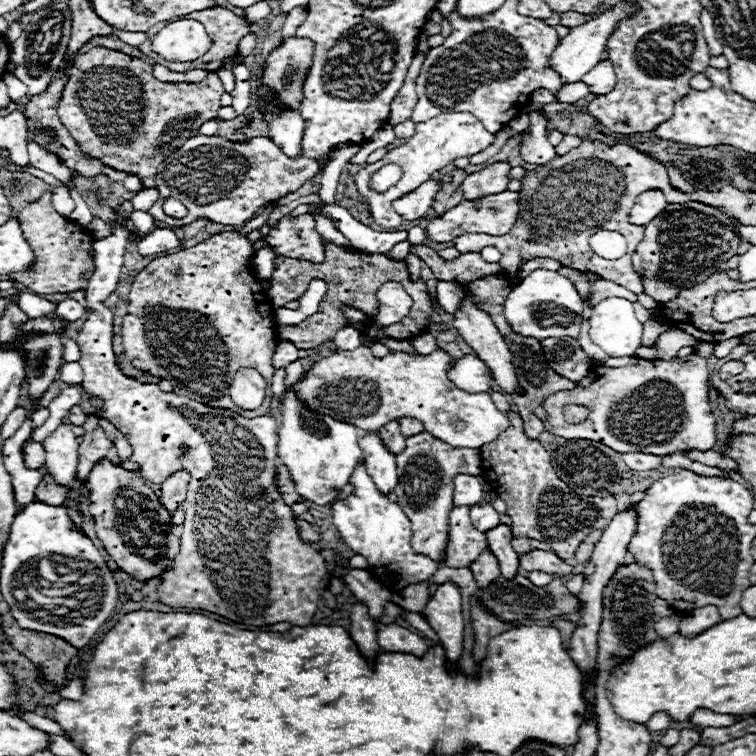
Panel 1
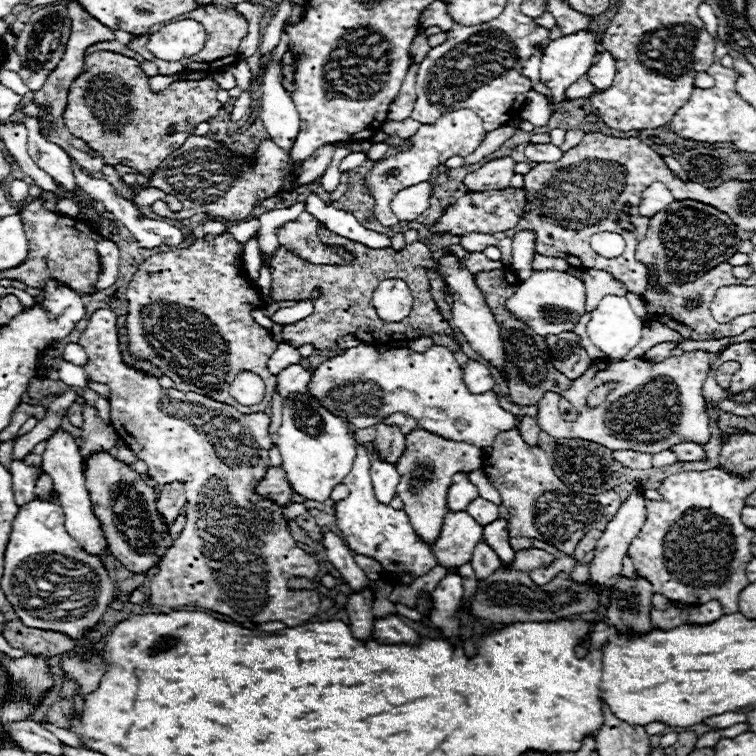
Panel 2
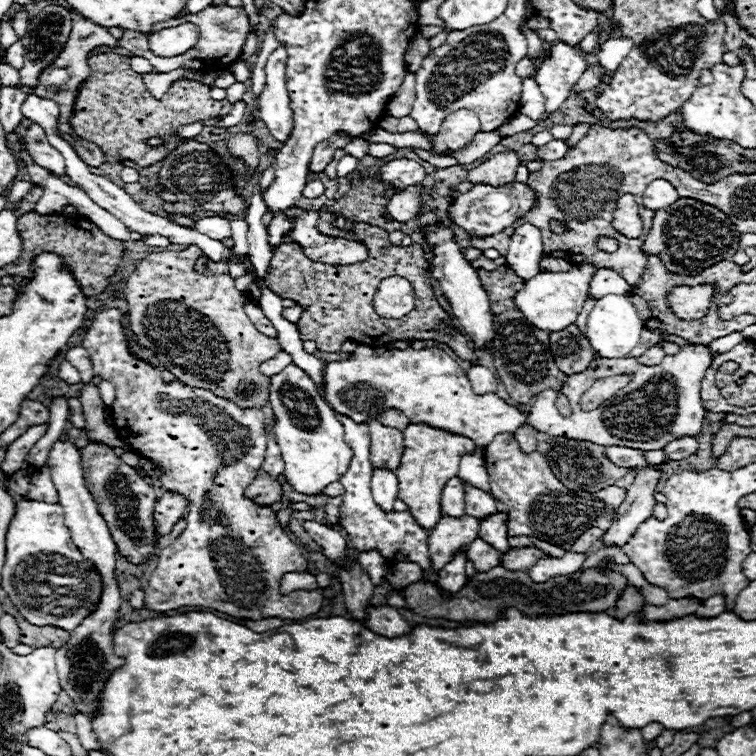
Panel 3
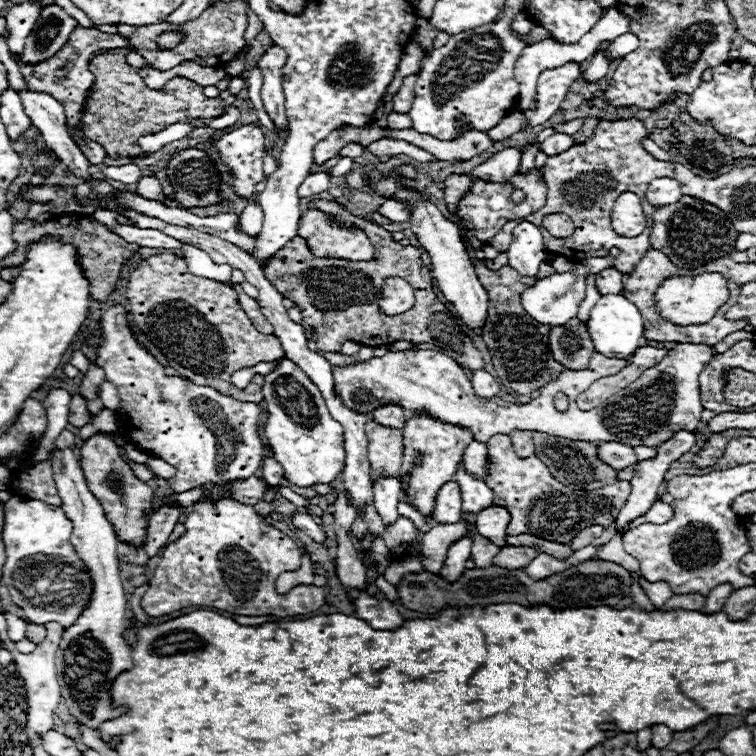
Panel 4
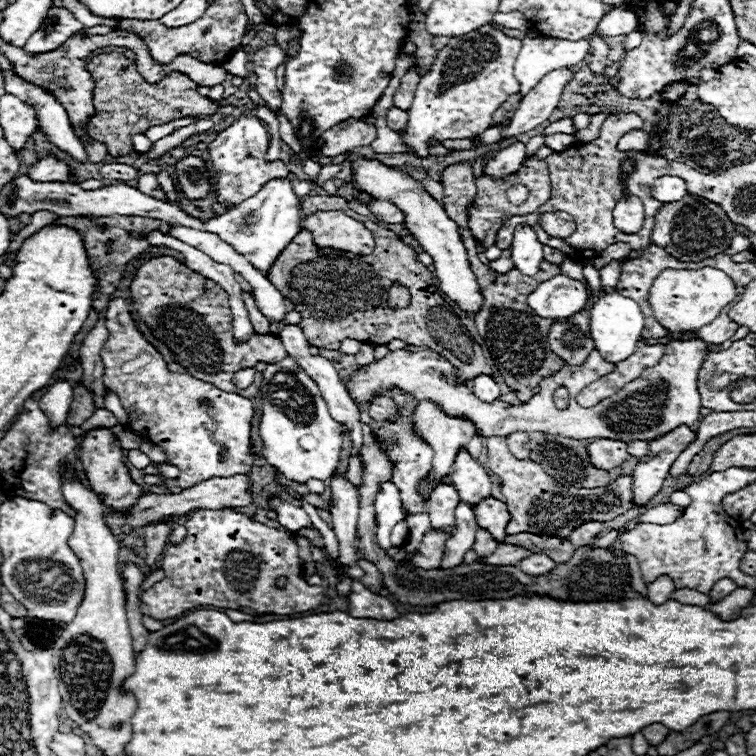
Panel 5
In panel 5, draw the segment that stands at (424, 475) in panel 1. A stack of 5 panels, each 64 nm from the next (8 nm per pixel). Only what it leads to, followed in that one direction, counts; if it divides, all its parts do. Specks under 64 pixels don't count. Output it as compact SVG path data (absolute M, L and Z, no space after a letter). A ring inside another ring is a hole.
M420 402L418 408L414 410L414 416L412 416L412 428L414 432L418 432L418 436L422 436L422 440L426 440L426 444L430 444L430 448L434 450L434 456L432 456L432 470L428 472L428 476L422 480L422 484L418 486L418 492L422 492L422 496L428 500L432 490L436 488L436 480L438 478L444 478L452 472L452 466L454 466L454 460L458 456L458 450L462 446L466 446L470 442L470 438L476 434L472 422L464 420L464 418L450 418L446 416L438 406L434 406L432 402Z

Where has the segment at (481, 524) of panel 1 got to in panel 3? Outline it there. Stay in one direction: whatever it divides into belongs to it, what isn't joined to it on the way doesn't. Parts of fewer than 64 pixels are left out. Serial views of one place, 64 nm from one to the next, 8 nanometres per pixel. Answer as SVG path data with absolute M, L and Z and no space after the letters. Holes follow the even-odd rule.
M466 482L466 510L464 512L474 516L476 520L484 520L498 512L496 500L490 494L484 494L482 490L478 490Z

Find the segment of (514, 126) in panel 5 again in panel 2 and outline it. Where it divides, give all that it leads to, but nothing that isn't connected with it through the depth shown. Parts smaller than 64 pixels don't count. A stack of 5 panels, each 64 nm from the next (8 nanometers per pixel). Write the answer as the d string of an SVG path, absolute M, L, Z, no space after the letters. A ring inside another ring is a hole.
M594 28L586 32L574 32L574 36L562 36L548 44L542 64L540 64L540 78L552 90L550 102L564 102L564 90L570 84L574 84L578 78L582 78L596 64L598 46L600 42L598 42L598 34L594 32Z

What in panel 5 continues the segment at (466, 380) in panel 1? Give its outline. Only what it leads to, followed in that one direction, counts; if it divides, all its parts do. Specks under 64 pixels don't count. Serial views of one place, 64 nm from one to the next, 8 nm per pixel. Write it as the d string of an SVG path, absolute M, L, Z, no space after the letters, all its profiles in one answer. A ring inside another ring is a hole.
M486 374L476 376L476 378L470 382L470 386L472 386L472 392L474 392L482 402L492 402L492 400L496 400L496 398L500 396L500 388L498 388L498 384L494 382L492 376L486 376Z

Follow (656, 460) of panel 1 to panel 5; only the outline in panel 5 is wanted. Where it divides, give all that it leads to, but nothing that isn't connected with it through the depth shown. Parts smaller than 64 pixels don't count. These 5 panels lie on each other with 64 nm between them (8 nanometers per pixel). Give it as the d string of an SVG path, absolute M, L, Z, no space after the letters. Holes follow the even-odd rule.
M594 440L590 442L588 452L592 464L596 468L606 468L606 470L622 466L630 458L628 446L618 440Z

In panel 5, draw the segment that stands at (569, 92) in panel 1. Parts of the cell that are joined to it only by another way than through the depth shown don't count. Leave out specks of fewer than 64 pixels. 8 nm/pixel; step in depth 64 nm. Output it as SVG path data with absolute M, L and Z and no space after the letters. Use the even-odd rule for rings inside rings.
M592 38L592 48L588 52L588 64L590 64L592 72L596 72L596 74L604 72L604 68L608 66L608 60L606 60L608 50L610 48L604 38Z

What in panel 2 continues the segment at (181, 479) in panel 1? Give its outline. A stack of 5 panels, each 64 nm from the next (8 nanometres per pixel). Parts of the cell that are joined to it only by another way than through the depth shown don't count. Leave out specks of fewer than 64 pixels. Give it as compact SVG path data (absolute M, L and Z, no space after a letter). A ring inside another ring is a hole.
M174 482L174 484L166 484L162 486L162 492L158 494L158 512L166 518L168 524L172 524L172 520L182 512L186 504L186 492L184 486Z

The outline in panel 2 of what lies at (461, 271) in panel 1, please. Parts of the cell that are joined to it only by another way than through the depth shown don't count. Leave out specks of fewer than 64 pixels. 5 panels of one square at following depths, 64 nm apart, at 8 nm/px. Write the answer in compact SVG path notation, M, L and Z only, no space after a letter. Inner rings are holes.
M414 242L408 244L402 252L394 252L392 248L386 250L370 250L362 244L342 244L346 250L354 254L354 260L350 264L310 264L302 260L300 256L294 256L290 252L276 252L276 256L270 262L272 268L272 300L306 300L310 298L310 292L318 286L322 288L322 296L318 298L318 304L314 304L314 314L282 328L282 340L300 348L304 344L312 344L314 348L338 348L336 340L344 334L354 334L362 342L372 346L384 346L388 340L414 340L420 336L430 336L432 332L446 332L452 336L452 330L448 322L438 314L436 304L430 296L430 284L426 278L426 270L432 272L438 270L438 262L432 258L432 252L422 244ZM476 252L476 254L470 254L466 258L466 270L470 274L478 274L478 272L490 272L490 270L496 270L496 268L502 268L502 262L500 260L488 260L482 252ZM388 278L402 278L410 284L410 292L414 296L414 312L424 312L424 316L414 316L414 324L408 324L402 328L402 322L386 324L378 318L372 302L372 290L378 288L382 280Z

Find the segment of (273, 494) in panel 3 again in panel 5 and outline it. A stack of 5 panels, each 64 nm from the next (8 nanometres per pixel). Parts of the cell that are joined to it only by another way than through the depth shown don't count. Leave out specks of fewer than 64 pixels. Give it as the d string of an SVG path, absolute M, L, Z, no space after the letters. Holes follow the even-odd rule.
M244 474L230 476L230 478L210 478L210 480L204 480L204 482L192 486L188 490L182 490L178 494L146 494L132 508L130 516L122 516L122 514L116 514L116 512L106 512L106 524L118 536L120 532L128 534L136 528L146 526L146 522L158 522L158 520L170 518L170 516L174 518L174 516L186 514L186 512L196 510L196 508L210 508L210 510L218 510L222 506L240 508L240 506L248 506L252 502L252 492L250 490L252 490L252 480Z

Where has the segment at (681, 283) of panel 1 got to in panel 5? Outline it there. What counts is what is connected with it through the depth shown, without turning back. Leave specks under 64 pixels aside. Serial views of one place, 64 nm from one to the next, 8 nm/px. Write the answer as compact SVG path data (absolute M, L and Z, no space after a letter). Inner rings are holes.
M686 194L680 202L666 204L666 246L660 248L666 248L666 252L670 252L670 256L680 262L700 262L704 258L726 252L734 234L734 224L718 204Z

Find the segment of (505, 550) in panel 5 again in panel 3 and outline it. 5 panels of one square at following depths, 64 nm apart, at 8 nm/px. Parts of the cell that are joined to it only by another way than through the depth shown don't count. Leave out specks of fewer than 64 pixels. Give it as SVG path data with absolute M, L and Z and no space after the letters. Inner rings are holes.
M510 548L510 552L502 556L502 566L504 568L522 568L526 572L540 558L546 558L546 554L538 548Z

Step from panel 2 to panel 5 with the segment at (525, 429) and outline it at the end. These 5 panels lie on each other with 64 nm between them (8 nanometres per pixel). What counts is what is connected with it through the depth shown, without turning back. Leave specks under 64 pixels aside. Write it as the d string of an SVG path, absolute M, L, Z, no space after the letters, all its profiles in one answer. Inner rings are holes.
M512 432L512 434L506 436L506 440L508 440L510 452L512 452L518 460L530 456L530 434L528 434L528 432Z

